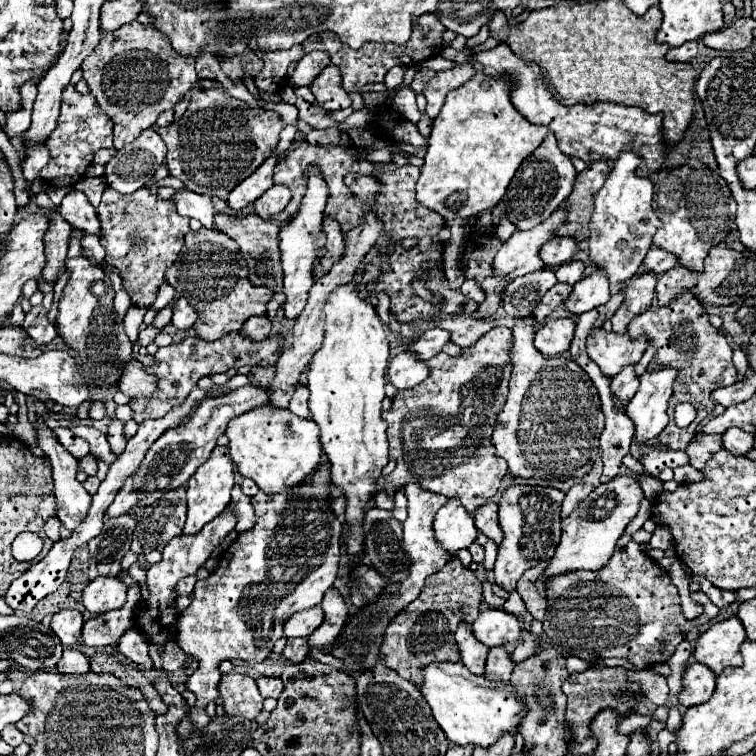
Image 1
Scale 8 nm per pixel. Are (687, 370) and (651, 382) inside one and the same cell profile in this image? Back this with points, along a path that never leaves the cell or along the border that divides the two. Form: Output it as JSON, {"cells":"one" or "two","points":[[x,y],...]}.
{"cells":"two","points":[[646,371],[664,370],[664,367],[671,367],[671,370],[677,371],[672,397],[670,397],[667,408],[669,423],[658,437]]}

